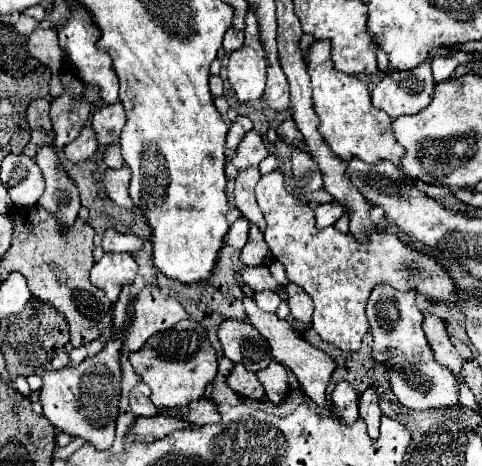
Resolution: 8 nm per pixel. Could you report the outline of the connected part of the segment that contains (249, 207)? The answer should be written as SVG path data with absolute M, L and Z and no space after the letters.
M246 168L240 170L236 176L236 188L234 188L234 198L236 198L236 208L246 216L246 220L254 222L260 232L266 230L266 220L256 204L254 198L254 186L260 180L260 172L258 168Z

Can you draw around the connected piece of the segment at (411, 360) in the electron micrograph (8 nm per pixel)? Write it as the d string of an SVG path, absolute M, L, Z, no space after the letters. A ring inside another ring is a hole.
M398 292L396 298L368 304L370 332L374 336L372 356L378 362L390 364L390 384L396 398L412 410L432 410L458 406L458 382L448 368L434 360L434 352L422 330L422 312L416 306L416 292Z

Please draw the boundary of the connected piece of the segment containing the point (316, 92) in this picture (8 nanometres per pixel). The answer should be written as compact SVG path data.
M316 40L308 52L306 52L306 66L312 80L312 104L314 112L320 120L320 134L330 146L330 150L340 158L360 158L368 164L376 160L390 160L398 164L402 156L402 146L394 140L392 134L392 118L384 112L376 110L370 102L370 92L366 84L356 78L342 72L336 72L332 68L330 60L330 42L328 40Z

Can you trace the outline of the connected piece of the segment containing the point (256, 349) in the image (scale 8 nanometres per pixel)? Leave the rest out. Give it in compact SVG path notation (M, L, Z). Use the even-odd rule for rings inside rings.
M230 318L224 320L218 328L218 340L226 358L244 364L252 372L262 370L272 362L270 346L266 344L264 336L248 322Z

